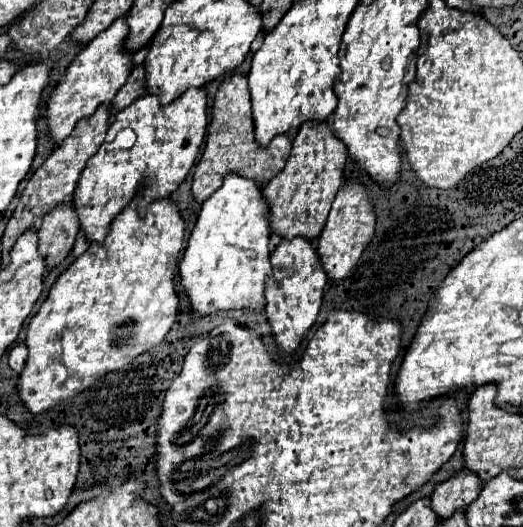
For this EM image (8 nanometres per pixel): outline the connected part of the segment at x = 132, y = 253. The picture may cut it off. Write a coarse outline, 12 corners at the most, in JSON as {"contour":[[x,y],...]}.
{"contour":[[137,199],[31,319],[41,415],[169,333],[185,223]]}

